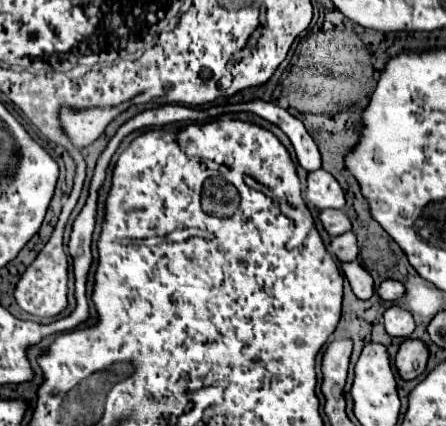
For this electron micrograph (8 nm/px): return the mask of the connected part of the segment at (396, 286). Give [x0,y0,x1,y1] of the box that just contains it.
[378,280,406,302]

